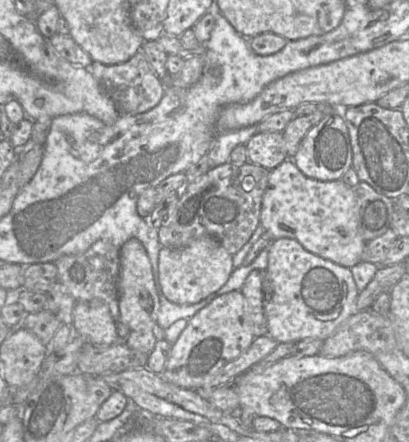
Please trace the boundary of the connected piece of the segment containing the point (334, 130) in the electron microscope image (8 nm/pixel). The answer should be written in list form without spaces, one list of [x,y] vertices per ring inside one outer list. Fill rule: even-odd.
[[[332,109],[314,125],[302,139],[292,159],[297,168],[307,177],[319,181],[340,180],[352,167],[353,153],[348,128],[342,109]]]

